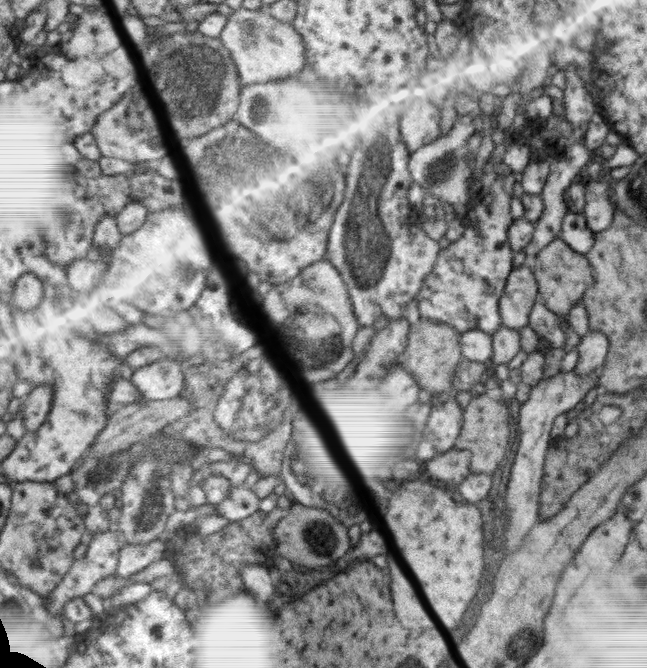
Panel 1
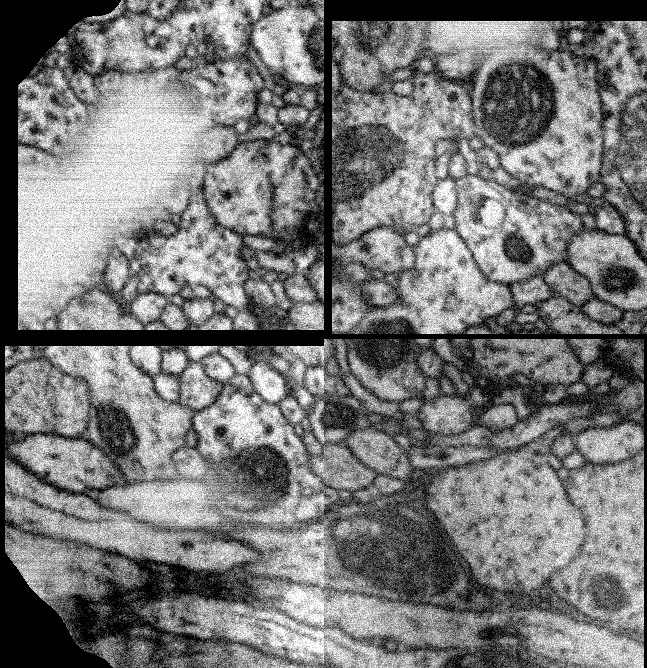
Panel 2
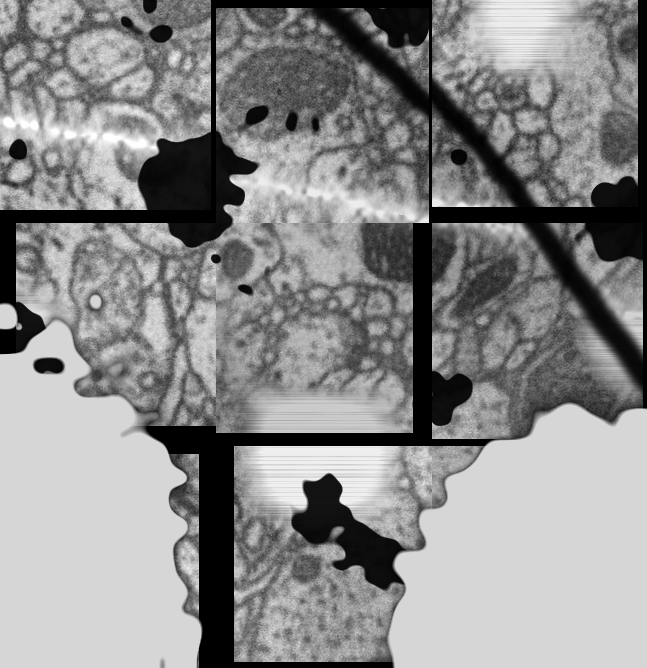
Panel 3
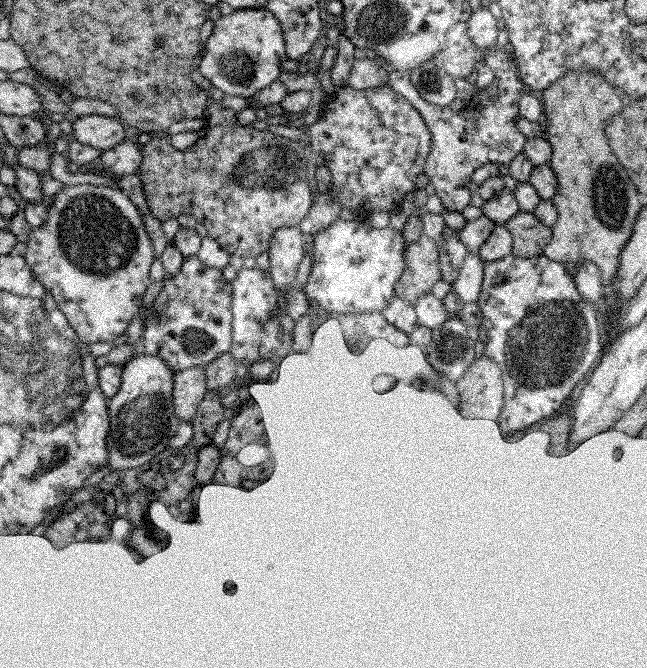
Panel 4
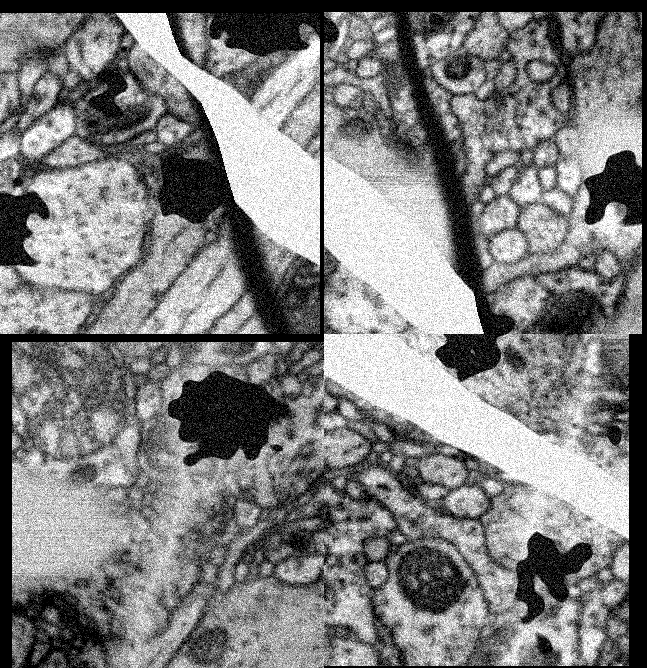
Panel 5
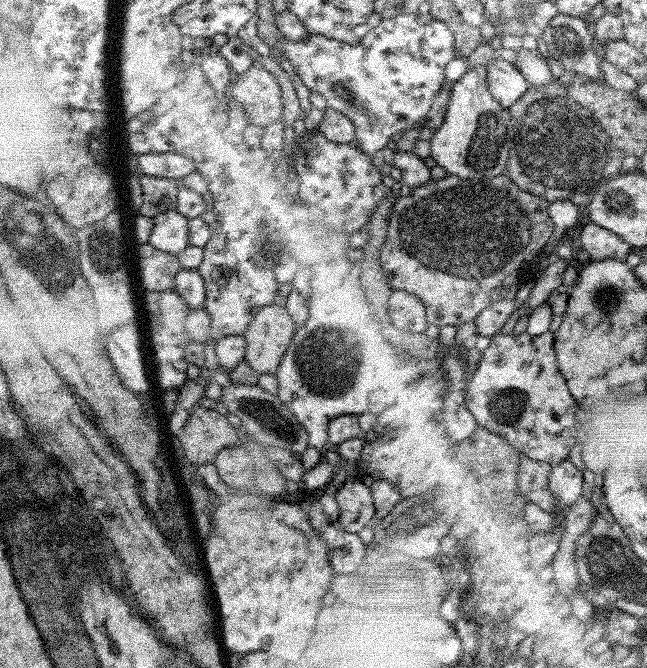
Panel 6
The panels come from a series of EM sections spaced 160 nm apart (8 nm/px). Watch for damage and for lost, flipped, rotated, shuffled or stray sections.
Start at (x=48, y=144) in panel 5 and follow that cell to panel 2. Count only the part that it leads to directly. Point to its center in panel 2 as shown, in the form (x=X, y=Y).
(x=447, y=414)

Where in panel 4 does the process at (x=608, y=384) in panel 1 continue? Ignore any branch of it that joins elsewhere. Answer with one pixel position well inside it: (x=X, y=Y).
(x=597, y=206)

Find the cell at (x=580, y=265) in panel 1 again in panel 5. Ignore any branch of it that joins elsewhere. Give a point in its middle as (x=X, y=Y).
(x=544, y=229)

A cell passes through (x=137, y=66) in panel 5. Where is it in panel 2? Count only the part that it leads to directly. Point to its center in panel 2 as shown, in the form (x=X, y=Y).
(x=375, y=448)

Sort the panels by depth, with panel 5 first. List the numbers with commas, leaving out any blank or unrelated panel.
5, 4, 2, 3, 6, 1

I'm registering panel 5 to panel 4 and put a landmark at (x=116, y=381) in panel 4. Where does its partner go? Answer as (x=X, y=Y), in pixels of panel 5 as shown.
(x=148, y=403)

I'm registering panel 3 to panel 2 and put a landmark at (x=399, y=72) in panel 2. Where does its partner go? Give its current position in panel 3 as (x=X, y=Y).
(x=187, y=38)

